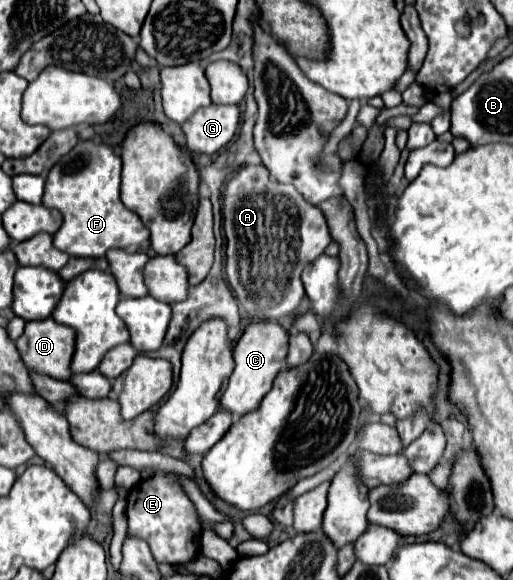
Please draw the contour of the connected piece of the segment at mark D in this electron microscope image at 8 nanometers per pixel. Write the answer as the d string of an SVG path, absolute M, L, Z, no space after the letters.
M53 318L35 320L25 324L25 332L17 338L17 350L25 362L27 368L35 372L43 372L57 380L69 380L71 378L71 358L75 348L75 330L69 326L63 326L55 322Z

